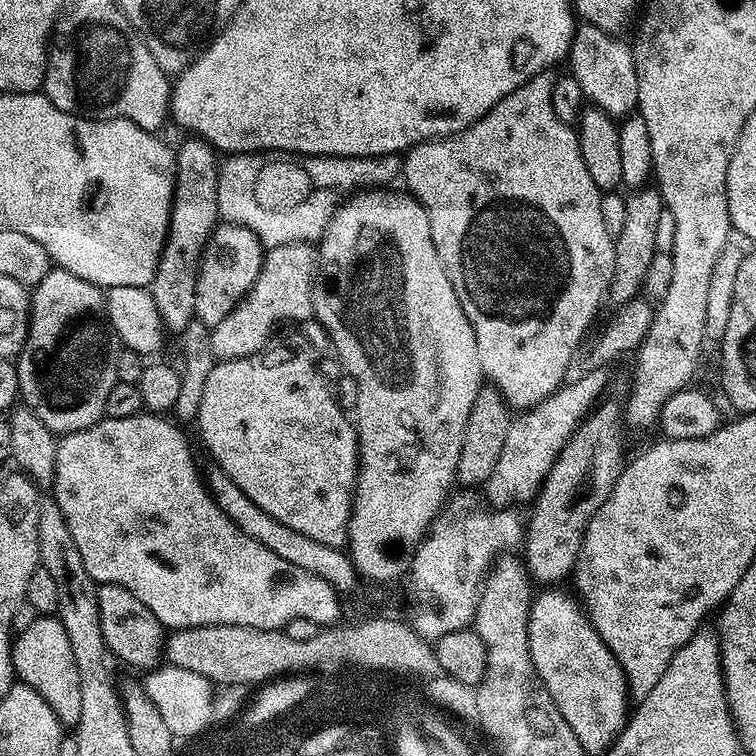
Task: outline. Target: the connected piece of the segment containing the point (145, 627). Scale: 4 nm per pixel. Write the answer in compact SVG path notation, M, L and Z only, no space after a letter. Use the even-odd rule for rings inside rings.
M102 584L96 589L98 594L98 618L102 622L104 645L113 657L132 668L151 670L161 663L164 656L166 629L154 618L154 613L143 602L138 602L130 590L113 584Z

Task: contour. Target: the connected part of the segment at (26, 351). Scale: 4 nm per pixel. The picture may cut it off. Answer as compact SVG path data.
M53 267L52 271L46 274L46 278L42 278L42 282L38 282L35 288L31 289L30 303L28 305L28 336L24 340L24 345L20 348L20 355L15 357L14 360L16 373L18 374L18 386L20 387L19 399L23 401L31 412L38 414L38 418L42 418L42 422L46 422L46 426L50 431L57 434L86 430L98 423L104 416L106 398L110 395L110 390L114 390L114 386L118 382L114 355L118 348L118 341L116 333L108 325L108 317L104 314L104 294L105 289L98 287L97 284L86 282L82 278L78 278L78 274L70 274L64 268L57 267Z

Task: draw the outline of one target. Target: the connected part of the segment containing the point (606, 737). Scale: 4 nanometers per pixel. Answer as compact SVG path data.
M548 586L537 591L528 610L528 637L530 638L530 658L534 658L534 670L542 678L546 690L554 698L566 726L574 730L574 738L590 754L607 753L624 729L630 715L630 697L628 679L612 651L602 642L598 630L589 622L588 617L577 597L571 591L563 592L560 586Z

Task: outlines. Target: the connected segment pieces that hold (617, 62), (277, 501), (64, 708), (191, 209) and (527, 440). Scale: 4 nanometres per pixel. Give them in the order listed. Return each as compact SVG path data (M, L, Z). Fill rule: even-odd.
M584 22L577 27L566 57L566 64L572 67L569 68L570 75L578 78L585 101L593 108L606 110L606 114L614 118L633 115L638 109L638 74L632 50L620 39L619 35Z
M309 318L297 323L284 337L273 339L267 348L256 352L246 358L237 360L221 360L210 370L210 378L206 378L206 386L202 389L202 406L198 417L200 424L200 436L208 447L208 452L213 456L215 467L221 468L235 484L240 487L242 494L254 502L270 518L278 518L278 522L290 526L290 530L298 530L298 534L306 534L306 538L314 538L314 542L322 542L322 546L343 549L348 543L348 523L352 513L352 494L356 490L356 473L360 467L360 449L356 446L356 425L346 413L340 409L334 393L328 389L324 376L320 373L320 359L324 351L329 351L330 341L328 332L314 318Z
M37 615L36 619L27 621L24 629L15 633L12 642L12 671L21 684L30 686L42 694L46 706L54 710L61 725L75 726L78 714L82 714L82 686L78 682L78 666L74 666L74 653L70 651L70 638L66 638L66 626L55 615Z
M184 138L180 144L180 148L175 149L176 153L176 185L172 191L172 217L168 219L168 237L164 240L164 248L160 252L160 261L156 267L156 273L150 285L150 291L154 298L154 306L158 306L158 314L162 318L165 329L169 333L178 334L182 330L186 330L186 326L190 326L190 322L196 319L196 275L200 273L200 258L204 255L204 248L208 244L208 239L212 237L212 233L218 227L218 221L221 219L220 211L218 210L218 174L220 169L218 167L218 153L211 144L207 144L204 140L199 138Z
M597 365L587 370L586 374L574 382L570 380L562 384L558 391L547 396L542 403L513 417L505 441L502 442L502 451L494 466L494 473L484 485L485 499L491 507L511 507L515 505L514 502L529 503L536 498L562 446L605 395L611 369L607 365Z

